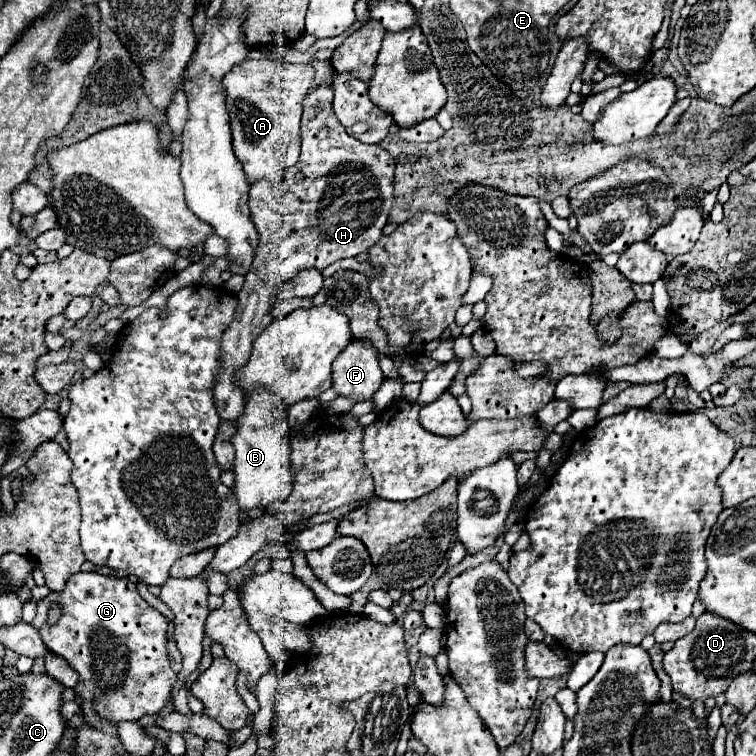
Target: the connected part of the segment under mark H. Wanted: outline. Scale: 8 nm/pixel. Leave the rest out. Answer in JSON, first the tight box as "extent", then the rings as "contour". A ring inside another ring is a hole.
{"extent":[213,86,395,422],"contour":[[[321,86],[311,94],[307,94],[303,102],[303,122],[301,122],[303,142],[301,142],[299,162],[291,170],[287,170],[287,178],[281,184],[257,182],[249,190],[249,208],[251,208],[251,218],[259,232],[259,246],[255,252],[255,262],[251,264],[251,270],[245,276],[245,284],[237,294],[239,306],[235,318],[221,336],[221,370],[215,376],[213,396],[215,396],[217,414],[225,422],[235,422],[243,414],[245,394],[237,386],[235,374],[243,366],[243,362],[249,360],[253,340],[261,334],[261,330],[265,330],[273,322],[271,306],[275,306],[277,302],[279,286],[303,270],[315,268],[321,272],[337,260],[355,258],[363,254],[365,250],[369,250],[379,242],[383,226],[387,224],[387,216],[393,204],[395,162],[385,148],[361,144],[359,140],[351,138],[335,118],[331,104],[333,104],[333,90],[327,86]]]}

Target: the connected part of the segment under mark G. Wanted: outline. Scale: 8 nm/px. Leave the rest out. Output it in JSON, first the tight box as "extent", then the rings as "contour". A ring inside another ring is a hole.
{"extent":[31,572,177,722],"contour":[[[79,572],[67,580],[63,592],[51,592],[47,598],[37,602],[37,614],[31,626],[39,630],[39,636],[49,652],[65,658],[79,674],[79,686],[75,692],[83,700],[91,702],[101,718],[111,722],[141,720],[143,716],[155,714],[169,704],[177,674],[171,670],[167,658],[167,620],[139,596],[131,580],[117,580],[95,572]],[[51,604],[61,606],[61,618],[55,624],[47,624]]]}

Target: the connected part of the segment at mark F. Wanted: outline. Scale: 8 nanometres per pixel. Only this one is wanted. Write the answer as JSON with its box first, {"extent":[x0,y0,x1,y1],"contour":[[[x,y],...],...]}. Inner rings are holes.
{"extent":[333,338,383,402],"contour":[[[353,338],[333,362],[333,388],[339,396],[349,396],[357,402],[371,398],[383,384],[379,354],[365,338]]]}

